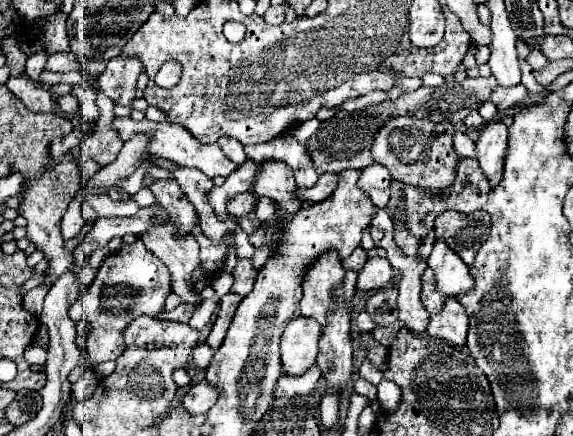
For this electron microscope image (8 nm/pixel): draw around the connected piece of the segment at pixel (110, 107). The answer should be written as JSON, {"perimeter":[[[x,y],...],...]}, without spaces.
{"perimeter":[[[98,88],[96,106],[100,110],[100,118],[94,122],[94,132],[82,144],[82,160],[94,160],[100,166],[104,166],[116,158],[116,154],[122,148],[122,140],[120,136],[116,136],[116,132],[112,132],[112,120],[116,118],[114,102],[108,96],[104,96]]]}

